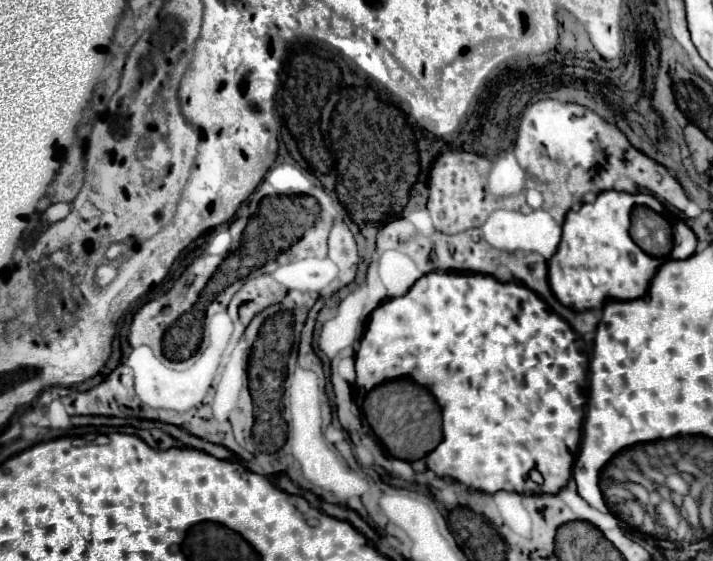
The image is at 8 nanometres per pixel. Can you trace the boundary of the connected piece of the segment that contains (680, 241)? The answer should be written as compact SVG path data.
M681 220L675 226L675 246L673 246L673 258L675 260L683 260L689 258L691 254L695 254L697 250L697 236L695 232Z

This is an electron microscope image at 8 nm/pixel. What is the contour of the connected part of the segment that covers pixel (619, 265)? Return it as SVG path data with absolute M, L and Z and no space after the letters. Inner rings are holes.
M607 190L597 196L595 202L583 204L579 210L569 210L565 216L563 224L563 238L549 260L549 284L559 302L571 310L593 310L593 308L603 308L609 300L635 300L641 298L647 288L651 278L655 276L657 268L663 264L663 260L645 254L629 236L629 212L633 206L649 206L655 212L665 212L665 206L651 194L629 194L629 192L617 192L617 190ZM635 254L635 260L629 256Z

